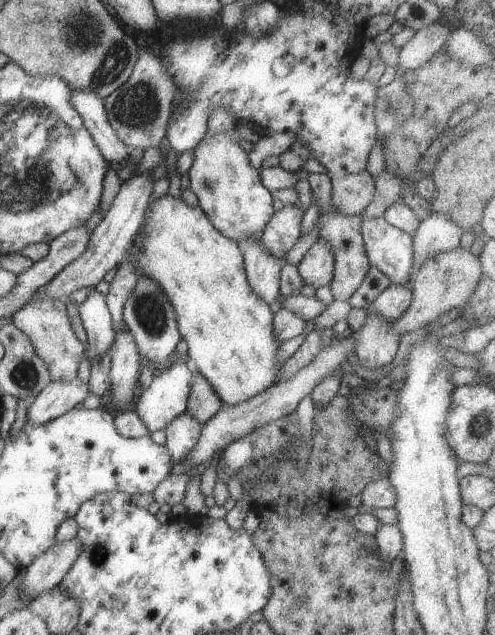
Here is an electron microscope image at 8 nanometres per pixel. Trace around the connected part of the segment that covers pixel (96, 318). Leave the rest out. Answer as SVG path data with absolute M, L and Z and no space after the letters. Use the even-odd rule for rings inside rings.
M95 288L94 292L92 292L88 299L79 305L79 315L80 319L82 319L84 331L86 331L87 337L85 344L86 357L88 357L92 366L92 362L94 362L96 358L100 358L111 349L111 345L115 338L112 316L108 309L105 296Z

